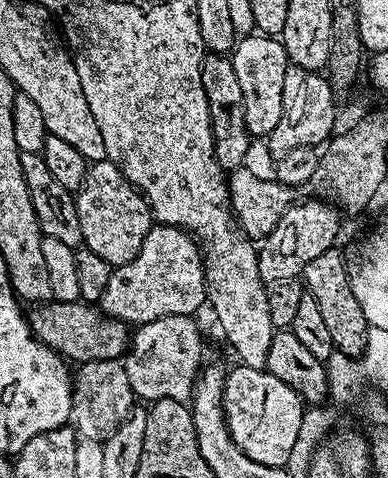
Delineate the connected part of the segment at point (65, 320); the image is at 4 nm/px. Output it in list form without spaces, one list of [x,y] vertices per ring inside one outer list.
[[[56,301],[39,303],[29,313],[31,329],[41,343],[45,343],[60,357],[71,363],[84,361],[114,361],[122,358],[129,348],[129,326],[126,321],[109,317],[94,304],[77,301]]]

